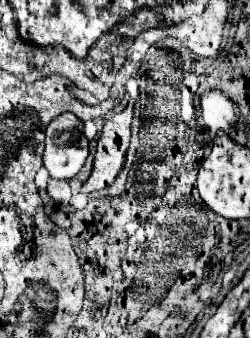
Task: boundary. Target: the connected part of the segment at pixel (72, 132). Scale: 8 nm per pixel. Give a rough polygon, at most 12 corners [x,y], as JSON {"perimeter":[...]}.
{"perimeter":[[57,115],[45,131],[43,165],[71,179],[89,155],[83,121]]}

